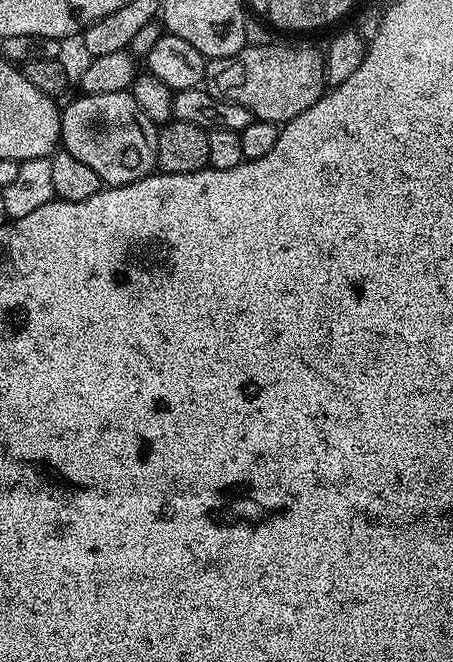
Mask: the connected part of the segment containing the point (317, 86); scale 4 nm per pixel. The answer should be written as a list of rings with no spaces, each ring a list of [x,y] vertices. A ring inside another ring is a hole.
[[[288,44],[245,46],[237,56],[209,59],[204,66],[205,88],[214,98],[246,106],[253,117],[281,126],[302,114],[326,91],[324,57],[312,48],[291,48]]]

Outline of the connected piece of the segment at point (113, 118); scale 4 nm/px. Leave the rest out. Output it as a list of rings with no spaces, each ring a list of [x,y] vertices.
[[[131,91],[114,94],[77,95],[60,114],[60,139],[63,151],[86,162],[105,185],[119,186],[140,180],[156,168],[158,128],[142,114]]]

